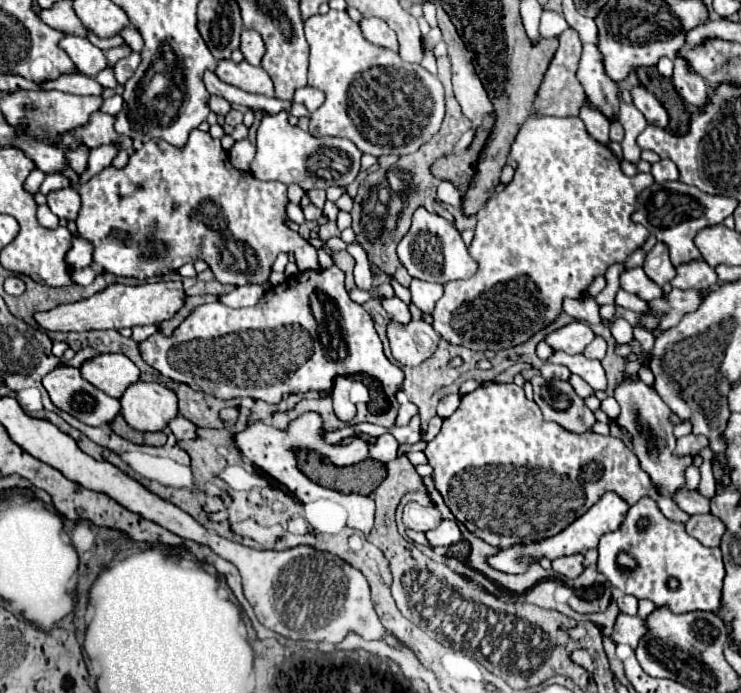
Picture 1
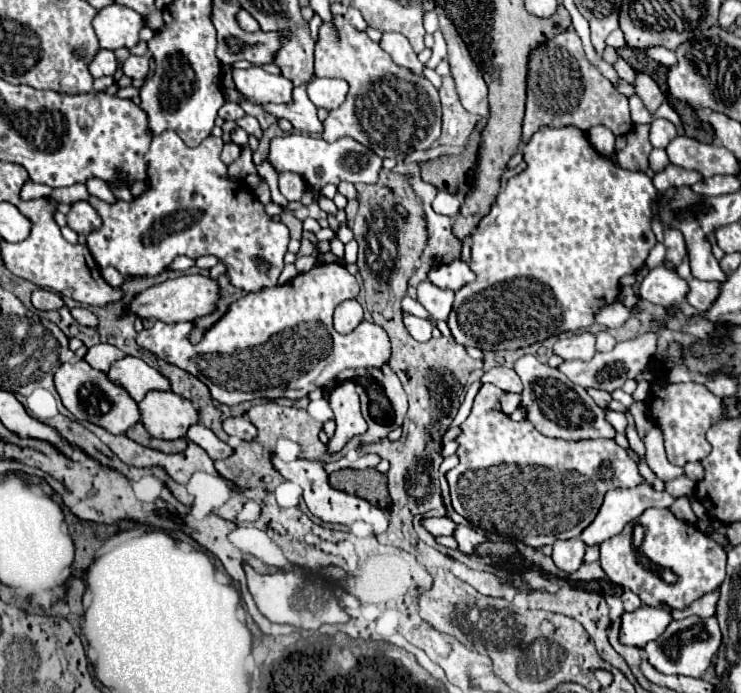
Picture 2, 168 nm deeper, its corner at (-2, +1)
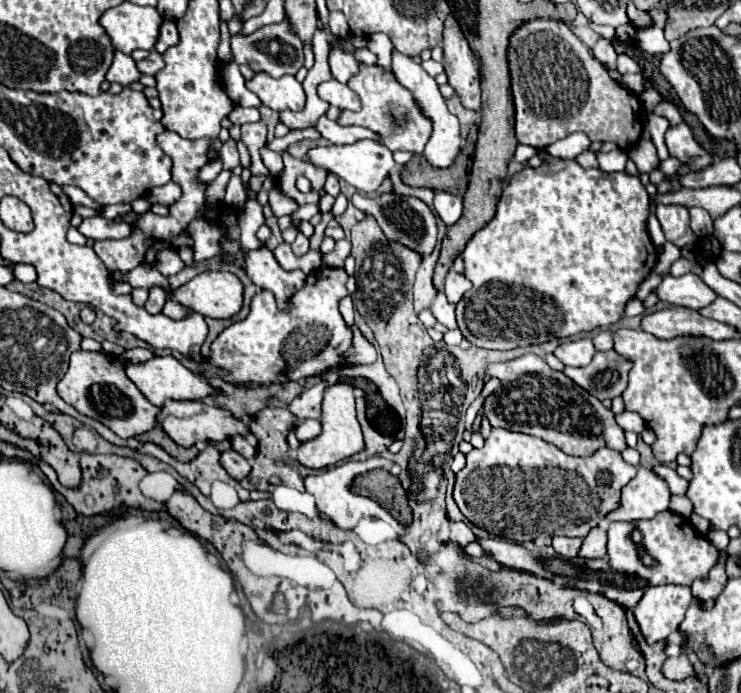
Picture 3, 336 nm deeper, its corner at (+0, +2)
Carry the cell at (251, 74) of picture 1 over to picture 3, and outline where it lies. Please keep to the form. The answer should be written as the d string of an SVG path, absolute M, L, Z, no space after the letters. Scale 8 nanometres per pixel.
M255 72L255 76L245 82L245 86L257 94L263 106L271 110L301 110L305 106L305 92L295 76L273 78L267 72Z

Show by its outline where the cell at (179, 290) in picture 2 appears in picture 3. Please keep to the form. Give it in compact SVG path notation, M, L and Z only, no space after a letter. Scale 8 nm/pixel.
M209 270L171 290L169 298L203 316L231 318L241 310L243 284L231 272Z

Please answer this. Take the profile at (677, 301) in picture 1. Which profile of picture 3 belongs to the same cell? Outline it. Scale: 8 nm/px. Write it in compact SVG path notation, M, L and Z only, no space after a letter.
M607 350L597 352L591 364L583 368L565 366L563 372L595 398L611 400L627 388L627 374L631 366L633 364L629 364L629 360L625 360L623 356L617 356L615 350Z

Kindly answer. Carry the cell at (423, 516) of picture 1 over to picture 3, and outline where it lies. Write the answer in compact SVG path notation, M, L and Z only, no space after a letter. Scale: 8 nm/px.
M451 522L449 532L451 532L449 538L451 538L455 544L459 544L459 546L465 546L467 542L473 542L473 540L475 540L475 534L473 534L471 528L465 526L463 522Z

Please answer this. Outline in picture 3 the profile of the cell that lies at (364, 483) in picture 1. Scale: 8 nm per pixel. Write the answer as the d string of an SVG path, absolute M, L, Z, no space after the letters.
M371 470L353 480L353 490L361 496L369 496L379 502L399 524L411 522L411 508L407 504L405 490L397 476L387 470Z

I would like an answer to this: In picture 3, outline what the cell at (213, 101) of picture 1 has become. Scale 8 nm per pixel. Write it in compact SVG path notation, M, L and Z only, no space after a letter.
M235 106L233 112L227 116L233 124L241 126L245 122L257 122L259 120L259 110L257 108L243 108L243 106Z

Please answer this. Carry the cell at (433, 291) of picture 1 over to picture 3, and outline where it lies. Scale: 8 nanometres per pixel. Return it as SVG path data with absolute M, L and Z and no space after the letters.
M437 292L435 294L435 300L431 302L431 314L437 318L437 322L445 324L447 328L457 328L455 324L455 304L449 304L445 300L445 294L443 292Z

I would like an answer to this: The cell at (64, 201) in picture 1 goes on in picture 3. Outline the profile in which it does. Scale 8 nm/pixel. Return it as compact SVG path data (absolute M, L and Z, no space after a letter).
M101 216L83 218L83 222L77 228L85 238L89 240L107 240L107 238L123 238L129 234L129 224L107 220Z

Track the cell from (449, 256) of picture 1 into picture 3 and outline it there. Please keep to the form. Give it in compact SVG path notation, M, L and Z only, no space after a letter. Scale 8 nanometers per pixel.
M451 268L449 274L447 274L447 278L445 278L445 288L443 288L447 300L453 302L453 304L457 304L457 302L461 300L461 296L463 296L469 288L471 288L471 282L469 282L463 274L459 274L459 272L455 272L455 270Z

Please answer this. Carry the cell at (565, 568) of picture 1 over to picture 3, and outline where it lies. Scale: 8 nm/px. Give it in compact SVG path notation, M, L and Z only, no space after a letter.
M555 536L553 538L553 548L555 552L565 558L565 560L573 560L581 548L581 540L579 538L565 538L565 536Z

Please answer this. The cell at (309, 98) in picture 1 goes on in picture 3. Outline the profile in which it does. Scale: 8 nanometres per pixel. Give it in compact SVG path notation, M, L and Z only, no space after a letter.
M327 80L325 84L319 84L317 86L317 94L321 100L329 102L331 106L337 106L341 110L359 110L361 108L361 102L359 102L359 96L347 86L347 84L341 84L337 80Z

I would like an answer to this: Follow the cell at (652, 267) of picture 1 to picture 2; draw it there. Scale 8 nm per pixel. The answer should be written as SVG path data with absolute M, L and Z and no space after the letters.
M665 227L665 241L663 245L667 247L667 261L671 261L675 267L683 261L683 257L687 255L687 249L685 249L685 239L683 239L683 233L675 227Z

